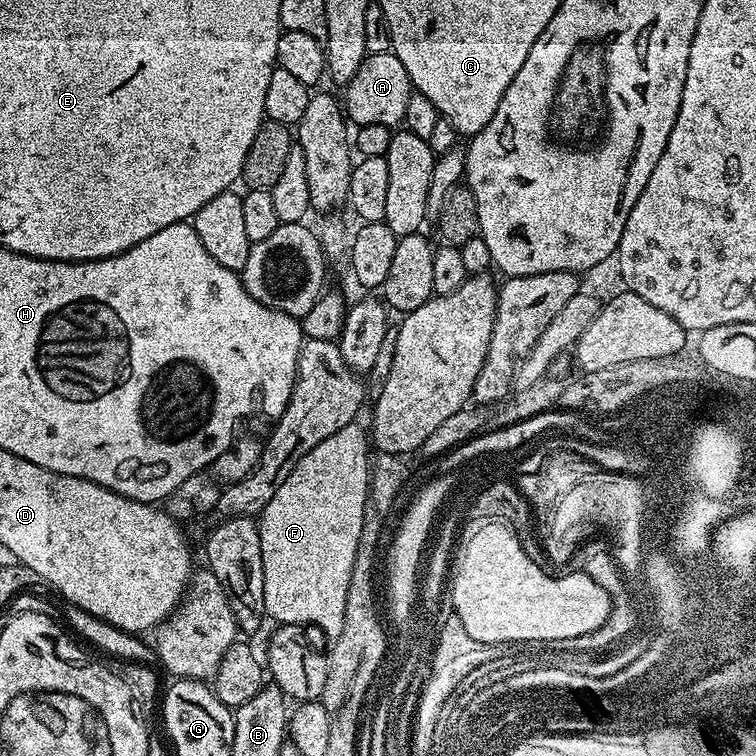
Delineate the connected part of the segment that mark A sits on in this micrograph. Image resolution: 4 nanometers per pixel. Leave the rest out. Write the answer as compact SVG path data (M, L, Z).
M390 50L369 52L362 66L358 66L358 74L354 74L354 78L343 85L342 92L342 107L353 125L381 124L390 129L403 125L406 106L414 95L406 66L402 66L402 62L398 62L398 58Z

